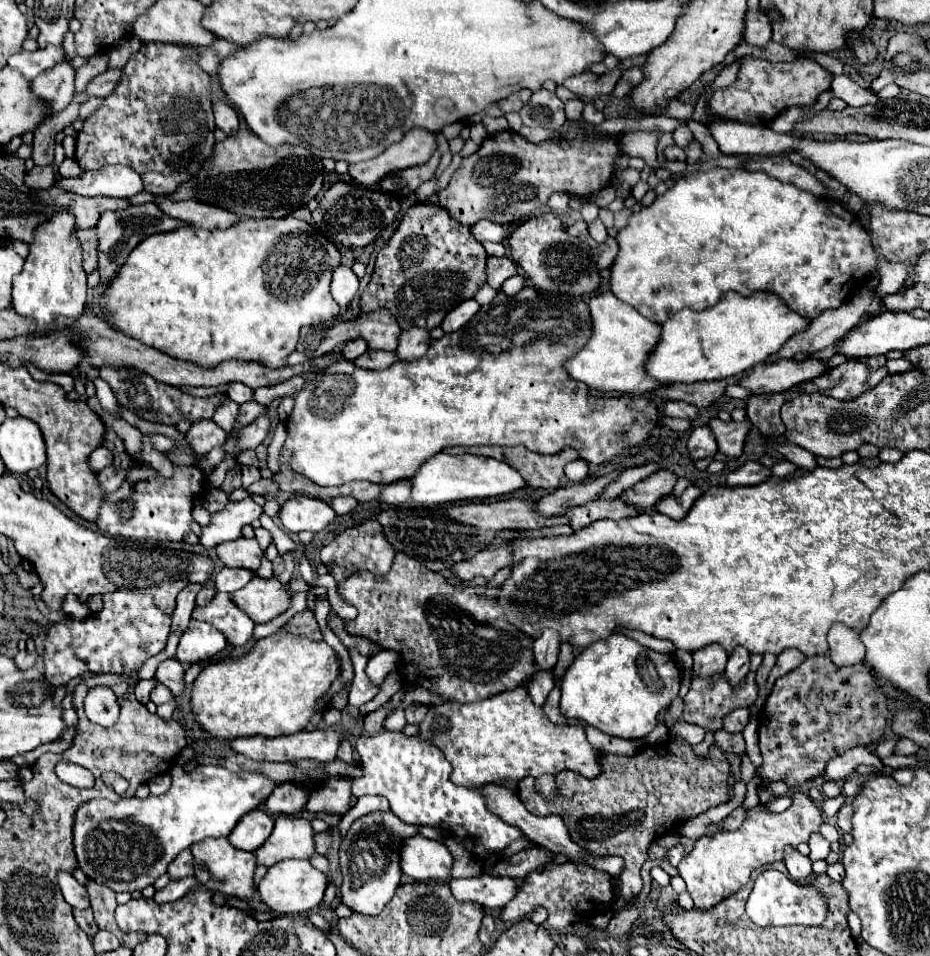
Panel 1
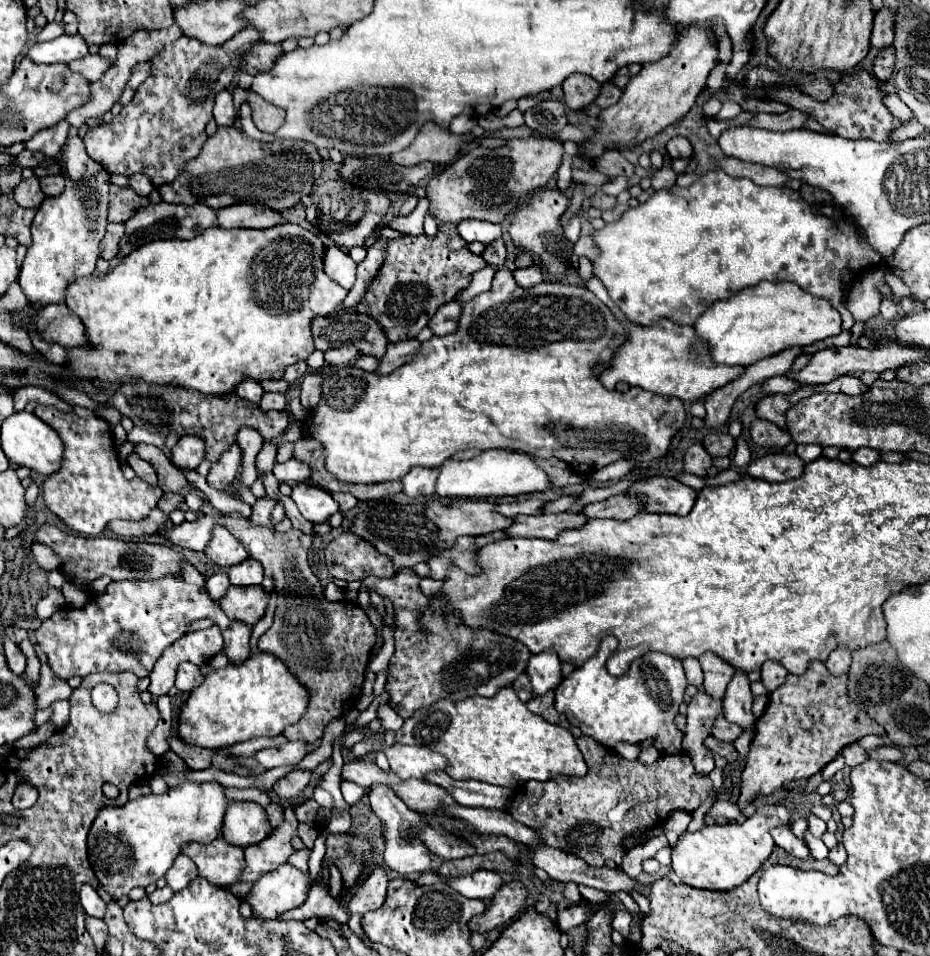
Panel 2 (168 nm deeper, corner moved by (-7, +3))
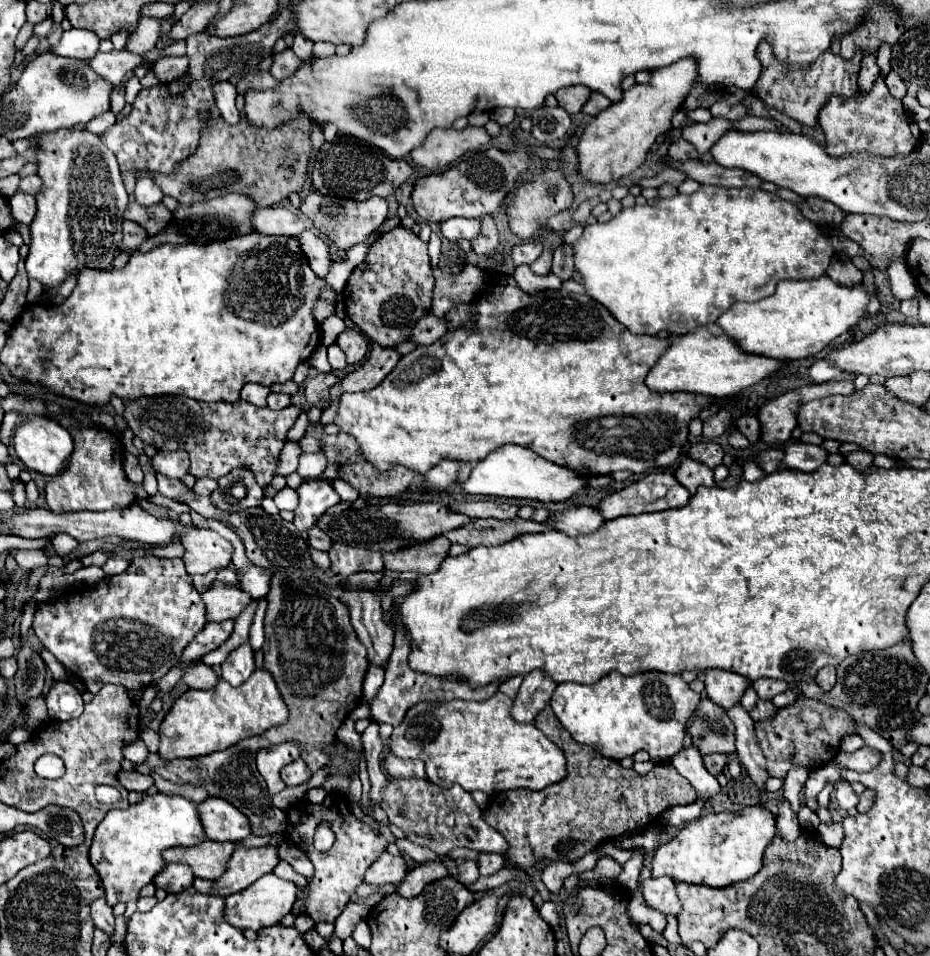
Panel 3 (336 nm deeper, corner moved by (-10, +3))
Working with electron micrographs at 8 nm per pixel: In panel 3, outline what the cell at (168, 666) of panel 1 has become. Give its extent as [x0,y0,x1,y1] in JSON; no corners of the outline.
[184,664,218,690]

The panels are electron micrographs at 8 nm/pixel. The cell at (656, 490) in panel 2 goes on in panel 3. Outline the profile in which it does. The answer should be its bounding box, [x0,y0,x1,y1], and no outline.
[598,472,690,520]

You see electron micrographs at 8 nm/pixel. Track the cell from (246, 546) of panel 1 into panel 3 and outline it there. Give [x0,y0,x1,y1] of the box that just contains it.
[178,528,232,576]

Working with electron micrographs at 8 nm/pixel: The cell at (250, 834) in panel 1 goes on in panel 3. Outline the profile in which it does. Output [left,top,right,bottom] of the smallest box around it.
[198,798,250,842]

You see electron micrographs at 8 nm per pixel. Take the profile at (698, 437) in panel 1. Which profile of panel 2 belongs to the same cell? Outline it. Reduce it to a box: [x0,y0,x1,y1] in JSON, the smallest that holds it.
[685,442,713,478]

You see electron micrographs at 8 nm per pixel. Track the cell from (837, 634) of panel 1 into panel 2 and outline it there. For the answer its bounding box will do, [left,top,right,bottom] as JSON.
[827,646,853,674]

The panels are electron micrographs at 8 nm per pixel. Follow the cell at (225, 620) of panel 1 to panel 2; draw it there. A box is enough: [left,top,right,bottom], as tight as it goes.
[37,576,251,678]

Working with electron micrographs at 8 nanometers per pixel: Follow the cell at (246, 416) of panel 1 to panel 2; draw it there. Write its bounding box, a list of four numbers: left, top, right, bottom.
[259,392,287,410]

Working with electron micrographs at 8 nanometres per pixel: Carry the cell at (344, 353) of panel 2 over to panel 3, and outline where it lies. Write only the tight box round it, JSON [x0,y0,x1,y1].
[328,344,348,370]

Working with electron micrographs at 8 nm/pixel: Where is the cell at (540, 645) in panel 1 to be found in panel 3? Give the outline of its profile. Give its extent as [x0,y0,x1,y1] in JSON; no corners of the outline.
[510,672,556,724]

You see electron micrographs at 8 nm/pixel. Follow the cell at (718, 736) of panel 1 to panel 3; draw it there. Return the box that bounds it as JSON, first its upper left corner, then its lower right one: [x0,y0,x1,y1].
[704,754,728,776]

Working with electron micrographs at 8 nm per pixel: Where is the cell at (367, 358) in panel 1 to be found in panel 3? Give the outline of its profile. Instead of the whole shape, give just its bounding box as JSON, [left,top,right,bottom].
[304,372,340,408]

